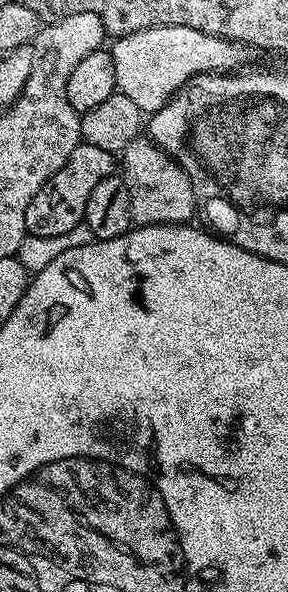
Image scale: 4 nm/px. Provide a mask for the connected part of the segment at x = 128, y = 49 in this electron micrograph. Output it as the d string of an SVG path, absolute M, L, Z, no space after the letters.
M159 26L139 30L130 36L119 36L112 41L111 51L115 62L117 91L127 94L143 114L157 112L173 99L174 94L195 76L206 74L229 74L240 69L241 64L251 55L250 49L238 40L228 40L215 34L203 34L203 30L191 30L191 26Z

